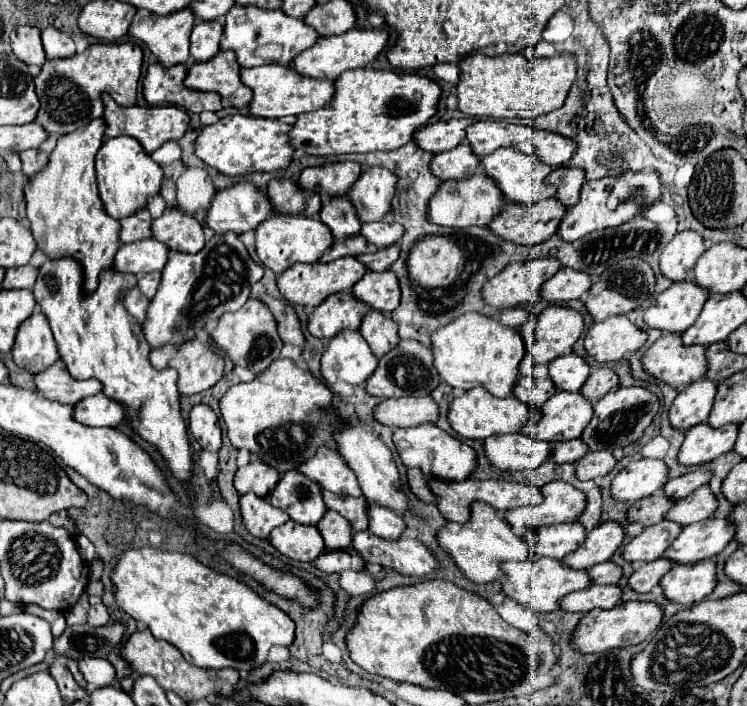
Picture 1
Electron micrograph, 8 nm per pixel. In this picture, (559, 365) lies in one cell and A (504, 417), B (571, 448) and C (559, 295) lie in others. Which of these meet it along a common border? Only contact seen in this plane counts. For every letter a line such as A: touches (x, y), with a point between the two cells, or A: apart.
A: apart
B: apart
C: apart

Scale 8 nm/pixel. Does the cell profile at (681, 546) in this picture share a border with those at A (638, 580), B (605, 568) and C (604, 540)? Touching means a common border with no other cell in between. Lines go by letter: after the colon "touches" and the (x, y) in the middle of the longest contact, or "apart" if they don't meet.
A: touches (668, 559)
B: apart
C: apart

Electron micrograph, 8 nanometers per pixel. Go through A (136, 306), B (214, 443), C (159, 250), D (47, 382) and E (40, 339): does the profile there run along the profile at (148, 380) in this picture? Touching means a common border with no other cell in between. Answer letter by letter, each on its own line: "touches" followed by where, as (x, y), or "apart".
A: touches (126, 310)
B: touches (187, 428)
C: touches (123, 273)
D: touches (80, 379)
E: touches (53, 336)

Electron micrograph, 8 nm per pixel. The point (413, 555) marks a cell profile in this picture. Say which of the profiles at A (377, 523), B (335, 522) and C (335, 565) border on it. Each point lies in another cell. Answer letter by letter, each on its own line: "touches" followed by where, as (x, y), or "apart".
A: touches (382, 537)
B: touches (350, 540)
C: touches (358, 554)

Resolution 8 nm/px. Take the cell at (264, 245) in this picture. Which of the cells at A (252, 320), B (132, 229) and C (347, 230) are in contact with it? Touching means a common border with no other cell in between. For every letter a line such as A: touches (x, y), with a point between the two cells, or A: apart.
A: apart
B: apart
C: touches (328, 228)

